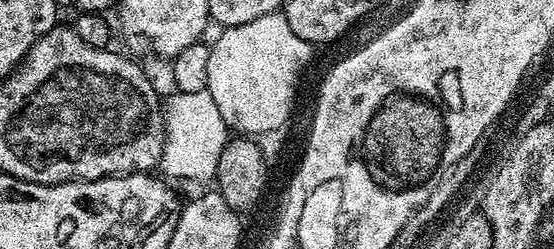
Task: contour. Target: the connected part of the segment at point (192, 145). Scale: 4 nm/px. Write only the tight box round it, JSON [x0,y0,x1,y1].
[159,91,230,181]

